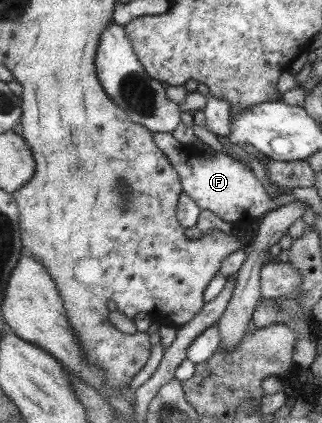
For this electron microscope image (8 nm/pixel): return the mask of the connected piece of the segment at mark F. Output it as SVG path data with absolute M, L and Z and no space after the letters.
M152 133L154 143L168 157L170 163L181 176L182 191L202 209L212 211L222 221L234 223L239 219L258 219L266 212L292 202L289 195L270 197L264 187L256 180L252 170L226 153L214 152L212 157L201 159L190 147L178 143L171 133Z

